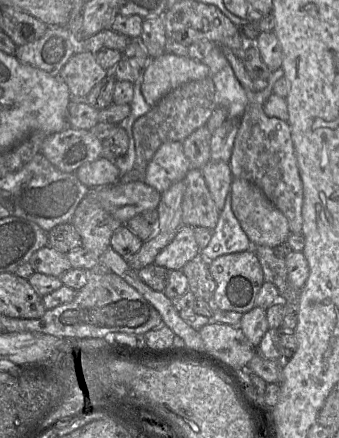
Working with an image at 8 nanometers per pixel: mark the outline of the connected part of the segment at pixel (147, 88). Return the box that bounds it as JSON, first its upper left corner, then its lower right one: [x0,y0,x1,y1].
[141,53,210,107]

